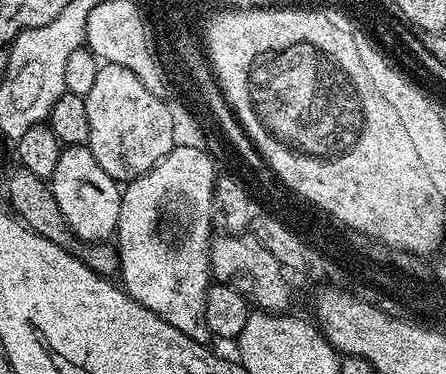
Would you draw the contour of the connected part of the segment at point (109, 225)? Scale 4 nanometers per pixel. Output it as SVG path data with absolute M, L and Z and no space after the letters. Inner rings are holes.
M88 146L65 147L51 180L55 200L59 203L63 217L66 218L70 232L87 243L101 243L112 236L117 229L119 209L121 208L122 188L118 180L112 179L95 161Z

